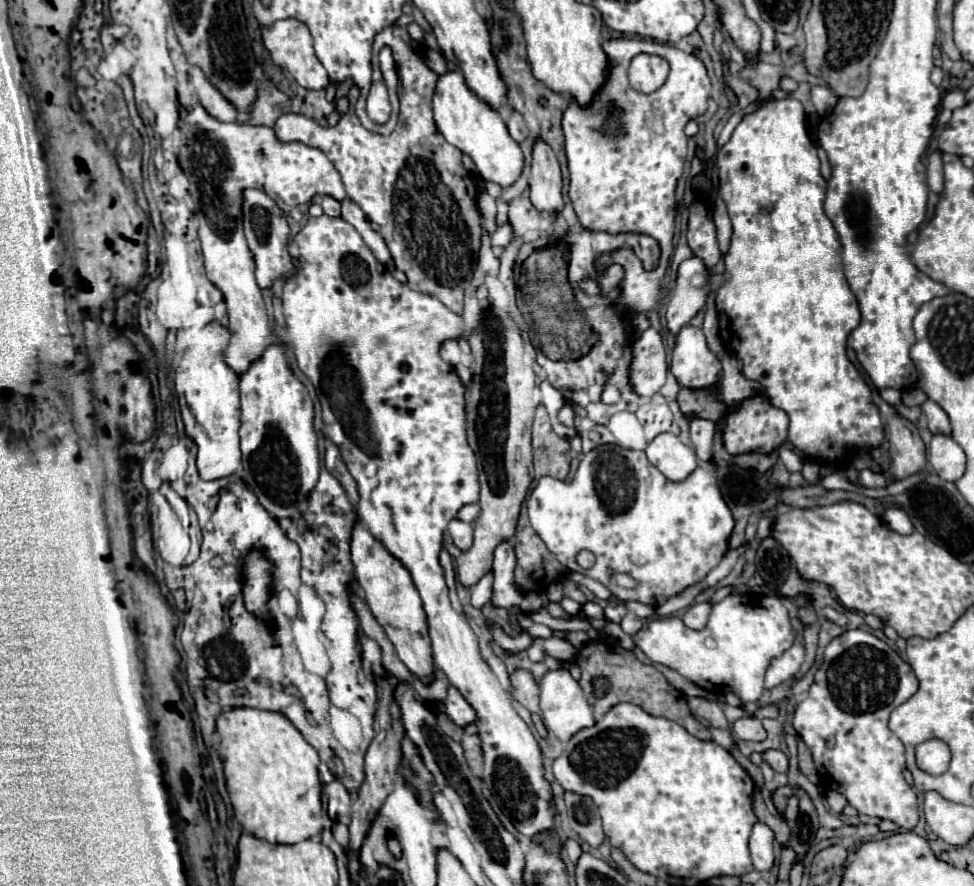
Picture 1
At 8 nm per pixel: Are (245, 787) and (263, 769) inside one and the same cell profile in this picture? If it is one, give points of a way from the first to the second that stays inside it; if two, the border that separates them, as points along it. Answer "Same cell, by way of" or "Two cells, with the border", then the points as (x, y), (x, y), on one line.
Same cell, by way of (261, 785)

